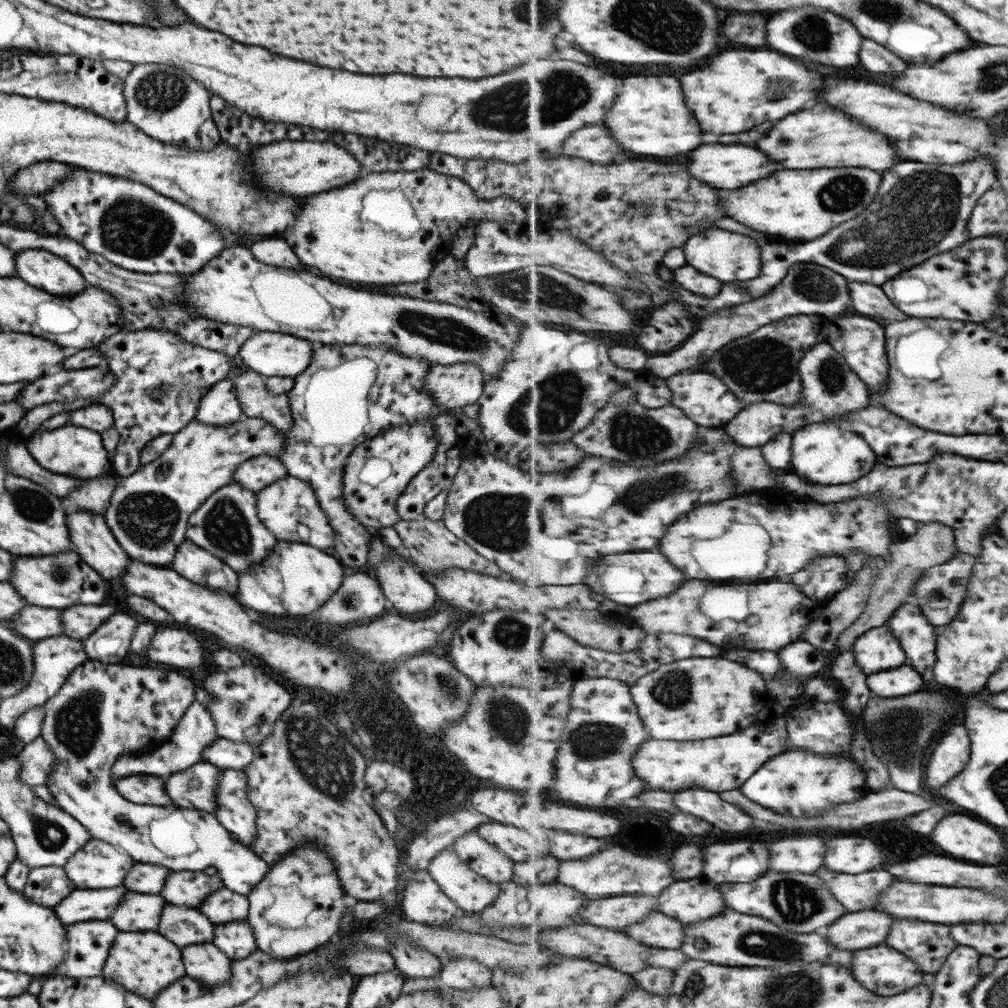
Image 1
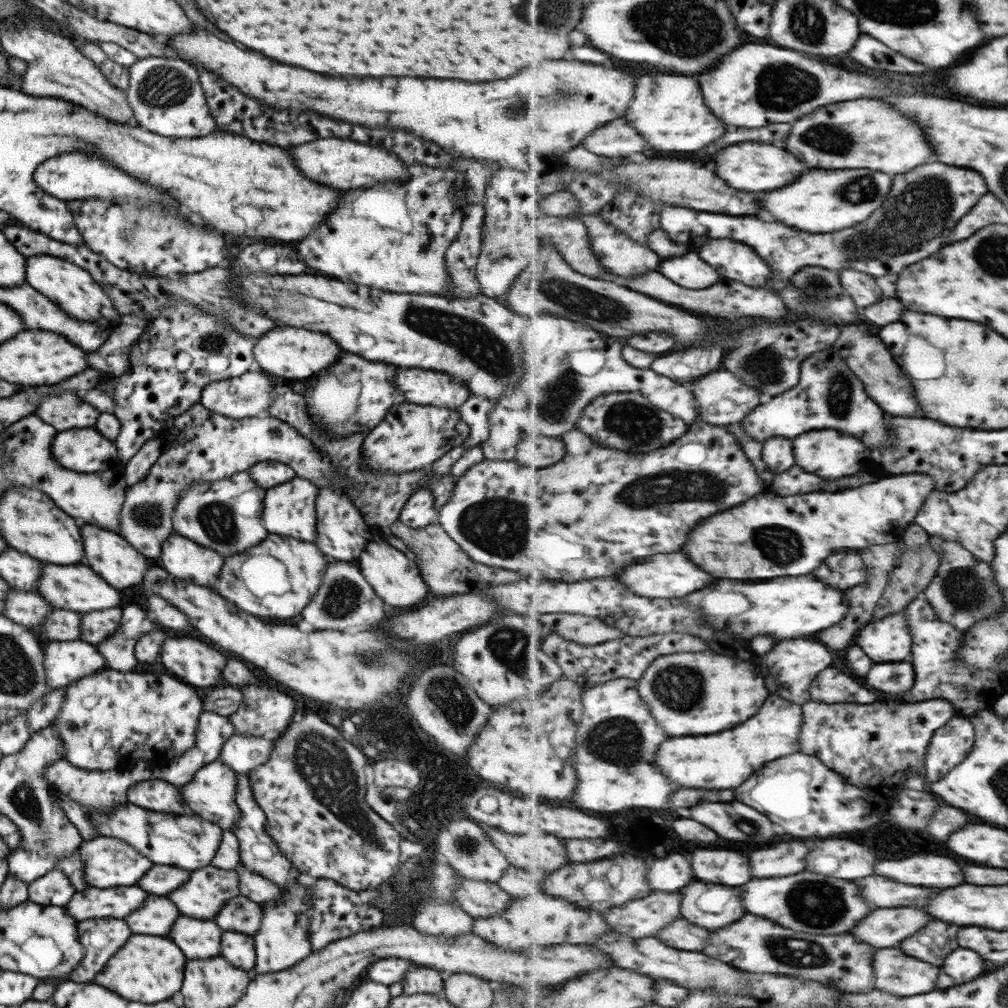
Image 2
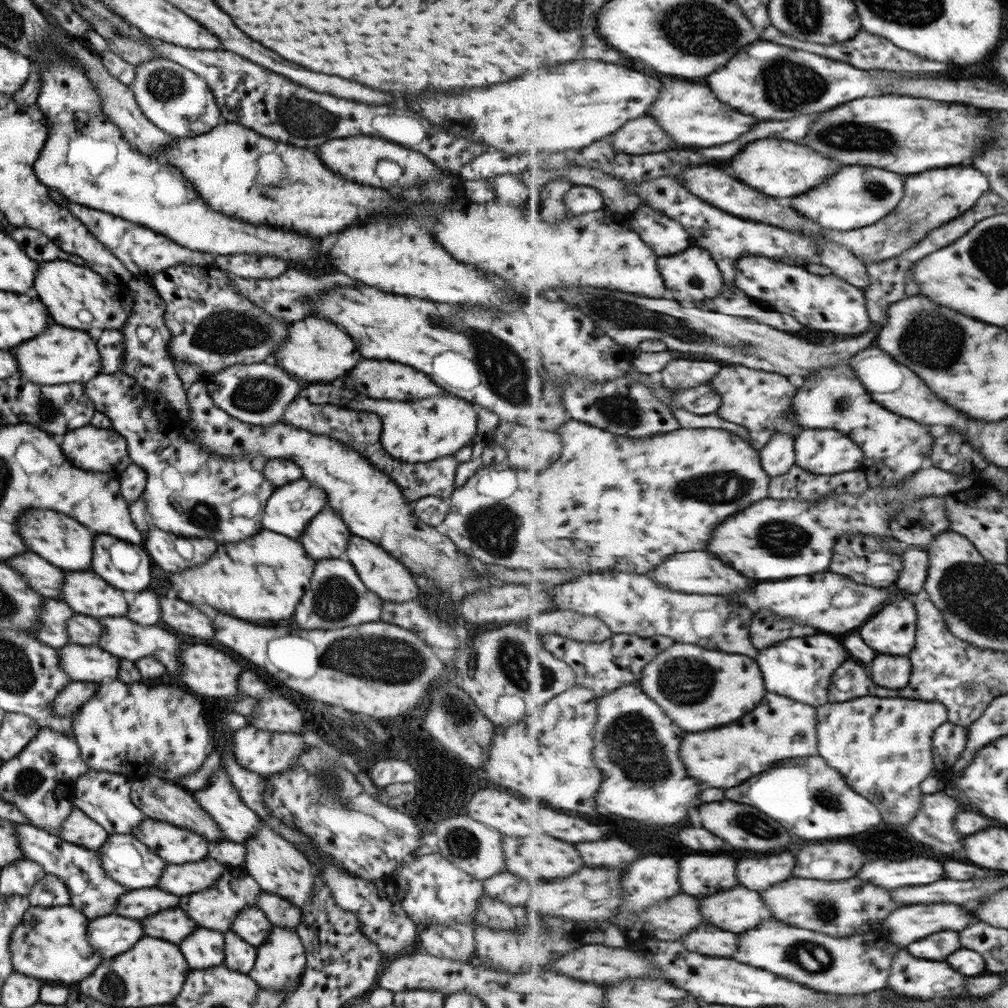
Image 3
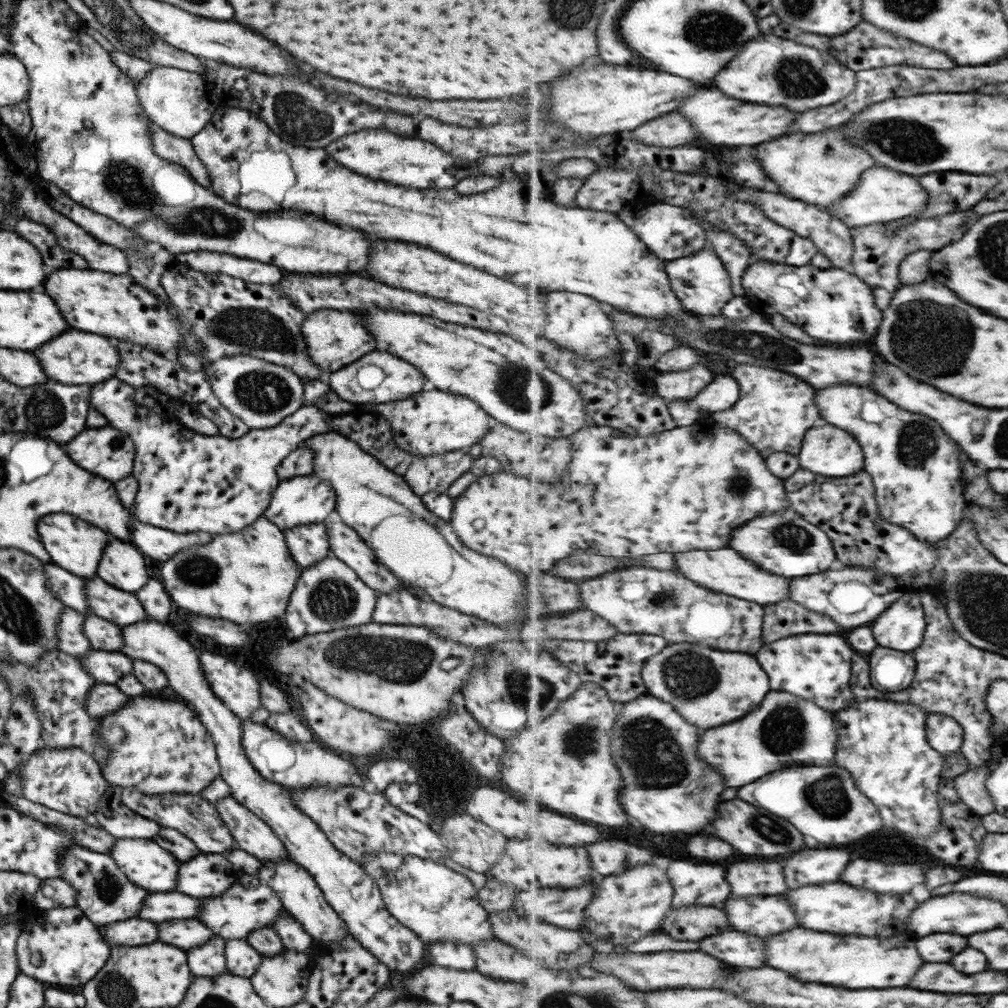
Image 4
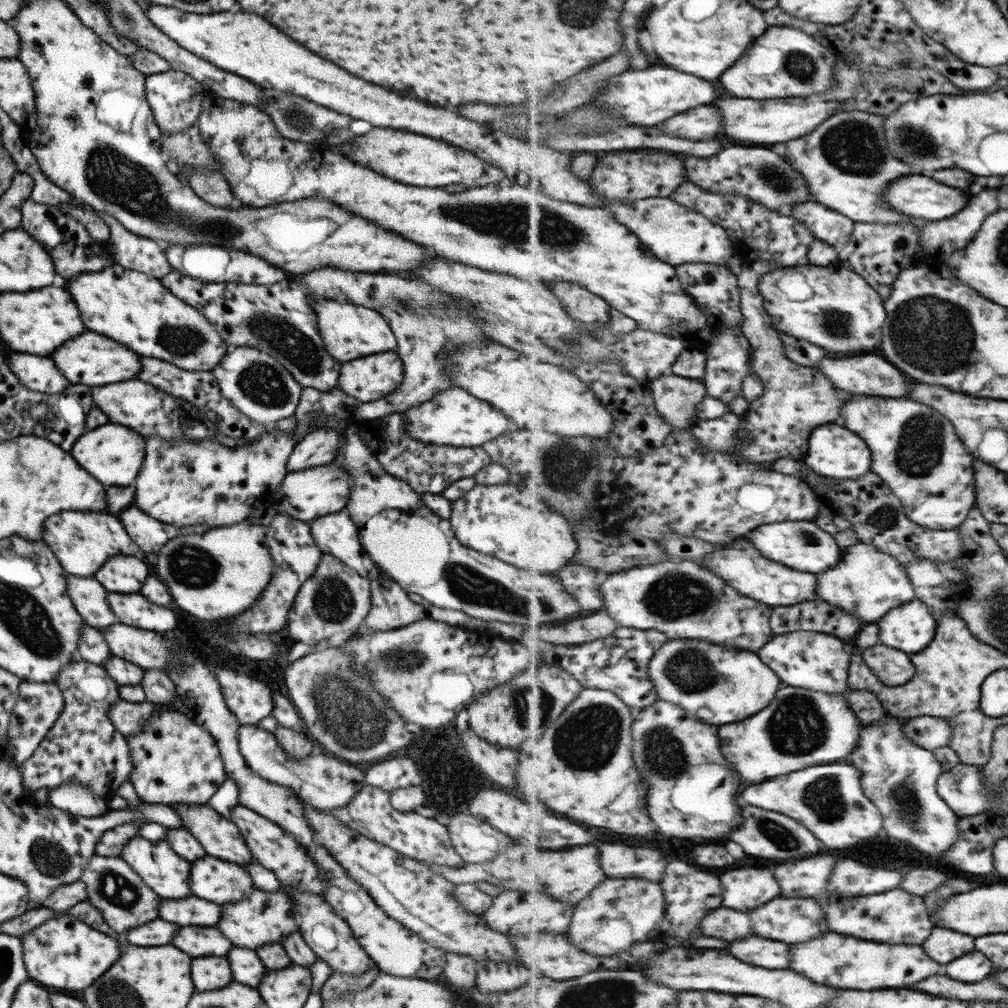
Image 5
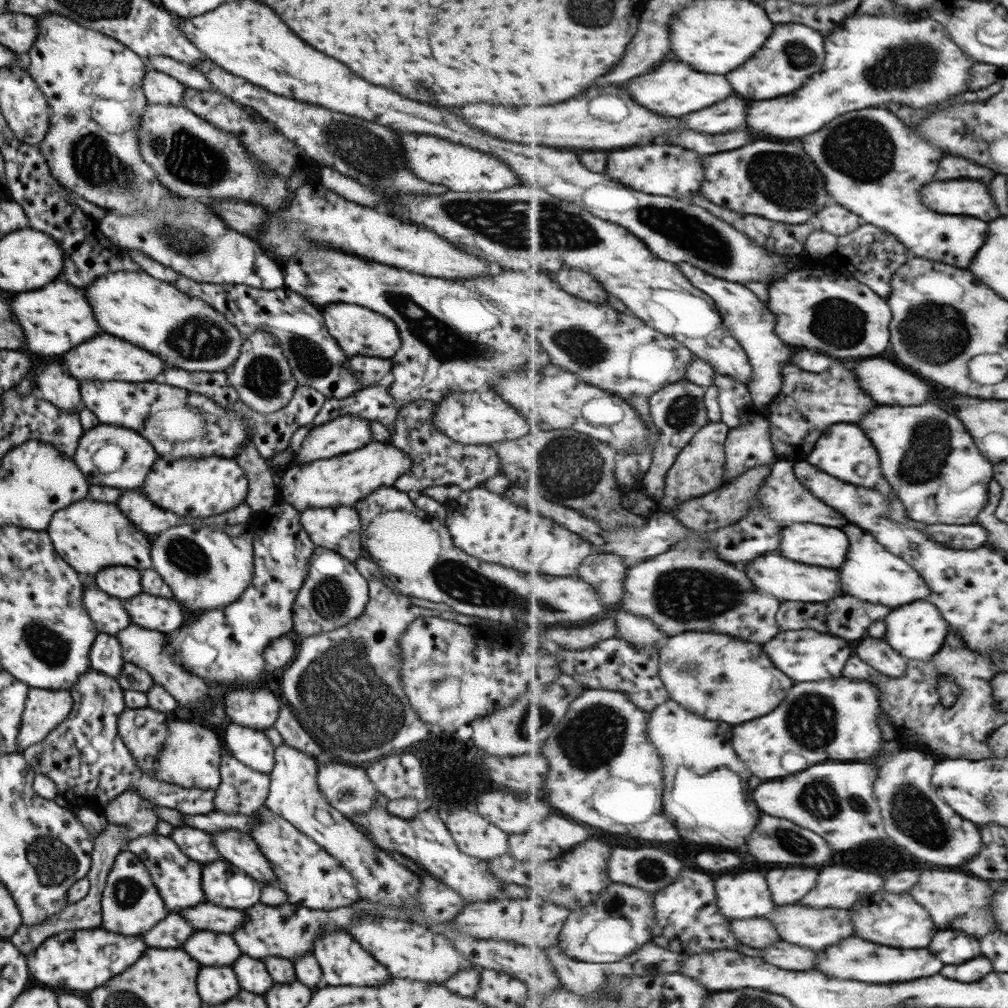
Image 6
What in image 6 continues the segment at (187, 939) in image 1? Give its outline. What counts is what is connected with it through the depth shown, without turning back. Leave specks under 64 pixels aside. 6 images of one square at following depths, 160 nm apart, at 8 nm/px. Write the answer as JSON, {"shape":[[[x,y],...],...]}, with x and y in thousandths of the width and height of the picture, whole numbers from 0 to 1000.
{"shape":[[[197,958],[193,978],[199,994],[206,997],[227,992],[227,989],[233,988],[238,981],[233,965],[229,964],[227,958]]]}

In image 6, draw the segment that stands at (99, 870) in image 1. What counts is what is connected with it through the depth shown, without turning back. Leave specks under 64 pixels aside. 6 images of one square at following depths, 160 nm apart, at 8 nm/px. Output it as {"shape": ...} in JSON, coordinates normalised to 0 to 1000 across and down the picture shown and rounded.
{"shape":[[[154,825],[147,828],[140,828],[133,831],[128,831],[125,835],[125,843],[136,850],[140,857],[148,866],[152,879],[156,882],[162,897],[168,903],[182,903],[188,899],[195,899],[199,895],[203,895],[203,889],[199,885],[199,857],[192,853],[188,853],[179,841],[168,831],[160,829]]]}

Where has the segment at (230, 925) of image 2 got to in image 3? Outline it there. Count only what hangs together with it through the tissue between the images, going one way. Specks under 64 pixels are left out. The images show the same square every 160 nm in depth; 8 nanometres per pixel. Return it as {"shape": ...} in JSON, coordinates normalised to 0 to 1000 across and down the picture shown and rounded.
{"shape":[[[253,898],[240,901],[235,905],[235,911],[231,911],[229,915],[229,925],[233,925],[239,933],[252,939],[262,936],[269,920],[270,917],[261,904]]]}

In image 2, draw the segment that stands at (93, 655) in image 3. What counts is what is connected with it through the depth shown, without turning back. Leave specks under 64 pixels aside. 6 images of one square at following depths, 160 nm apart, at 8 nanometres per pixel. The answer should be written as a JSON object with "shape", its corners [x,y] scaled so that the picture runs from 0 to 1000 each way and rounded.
{"shape":[[[81,635],[42,636],[43,664],[47,687],[64,682],[72,675],[104,665],[104,656],[94,640]]]}

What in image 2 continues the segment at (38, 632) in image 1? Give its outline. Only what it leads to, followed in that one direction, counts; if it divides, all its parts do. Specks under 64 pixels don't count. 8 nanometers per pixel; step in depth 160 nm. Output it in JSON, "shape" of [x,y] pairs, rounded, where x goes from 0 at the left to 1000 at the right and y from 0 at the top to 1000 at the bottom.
{"shape":[[[53,604],[45,610],[42,636],[76,635],[79,628],[79,608],[64,604]]]}

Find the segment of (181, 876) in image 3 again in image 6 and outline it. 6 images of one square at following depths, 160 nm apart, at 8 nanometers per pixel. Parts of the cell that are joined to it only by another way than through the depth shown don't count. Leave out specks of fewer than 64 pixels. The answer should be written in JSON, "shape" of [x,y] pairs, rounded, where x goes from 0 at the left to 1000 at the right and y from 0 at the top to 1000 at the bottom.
{"shape":[[[219,851],[200,856],[198,868],[205,895],[221,901],[243,903],[258,893],[259,877]]]}

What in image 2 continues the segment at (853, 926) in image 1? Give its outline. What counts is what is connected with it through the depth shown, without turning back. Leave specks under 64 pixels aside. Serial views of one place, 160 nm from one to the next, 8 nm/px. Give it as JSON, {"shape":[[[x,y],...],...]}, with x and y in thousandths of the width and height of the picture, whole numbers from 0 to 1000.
{"shape":[[[872,901],[842,925],[864,938],[886,940],[920,915],[924,915],[924,911],[914,901]]]}

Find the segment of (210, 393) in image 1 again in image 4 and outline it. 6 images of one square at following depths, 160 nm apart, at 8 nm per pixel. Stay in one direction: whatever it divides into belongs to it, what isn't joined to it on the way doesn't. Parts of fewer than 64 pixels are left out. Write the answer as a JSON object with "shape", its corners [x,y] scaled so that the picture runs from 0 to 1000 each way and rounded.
{"shape":[[[244,351],[223,353],[200,365],[215,397],[247,426],[269,425],[303,401],[303,378],[286,365]]]}

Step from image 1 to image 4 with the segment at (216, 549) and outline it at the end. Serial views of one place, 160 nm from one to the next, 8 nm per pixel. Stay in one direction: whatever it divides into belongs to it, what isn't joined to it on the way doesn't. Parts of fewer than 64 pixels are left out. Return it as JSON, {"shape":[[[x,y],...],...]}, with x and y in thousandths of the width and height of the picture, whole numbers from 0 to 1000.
{"shape":[[[108,375],[100,381],[90,383],[89,403],[104,414],[108,424],[124,430],[132,439],[134,454],[130,471],[136,477],[137,483],[129,505],[131,515],[170,528],[206,528],[211,532],[237,528],[251,520],[265,504],[271,485],[278,477],[273,465],[279,456],[294,445],[300,437],[327,428],[325,415],[328,411],[316,407],[312,402],[302,401],[269,425],[246,426],[241,433],[234,436],[216,431],[203,433],[177,420],[174,413],[156,412],[133,400],[134,388],[133,384],[121,377]]]}

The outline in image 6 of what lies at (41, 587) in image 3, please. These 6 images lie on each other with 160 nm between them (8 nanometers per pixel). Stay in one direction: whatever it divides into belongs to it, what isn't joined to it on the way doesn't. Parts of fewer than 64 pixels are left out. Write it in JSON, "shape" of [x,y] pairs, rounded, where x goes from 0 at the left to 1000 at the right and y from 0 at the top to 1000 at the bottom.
{"shape":[[[81,579],[80,597],[98,627],[113,630],[130,619],[120,597],[96,582]]]}

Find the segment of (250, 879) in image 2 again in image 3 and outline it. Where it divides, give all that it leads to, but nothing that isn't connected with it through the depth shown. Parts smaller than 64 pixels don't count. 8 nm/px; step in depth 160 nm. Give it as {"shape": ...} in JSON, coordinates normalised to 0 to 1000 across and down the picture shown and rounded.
{"shape":[[[263,884],[255,888],[252,898],[261,904],[270,918],[276,920],[292,923],[299,909],[297,900],[291,899],[278,889]]]}

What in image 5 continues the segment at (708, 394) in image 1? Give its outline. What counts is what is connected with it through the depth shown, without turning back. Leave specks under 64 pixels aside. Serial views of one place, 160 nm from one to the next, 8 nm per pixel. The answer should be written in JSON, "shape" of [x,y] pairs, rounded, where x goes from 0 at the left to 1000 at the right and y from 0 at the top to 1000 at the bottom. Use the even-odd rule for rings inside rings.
{"shape":[[[751,259],[739,263],[732,273],[735,306],[739,313],[735,329],[745,339],[744,362],[747,370],[757,378],[758,392],[745,398],[744,404],[736,412],[723,409],[712,416],[692,418],[686,425],[702,447],[731,449],[735,456],[750,459],[768,459],[782,453],[797,457],[802,450],[806,429],[814,421],[828,419],[836,403],[830,385],[816,371],[809,369],[807,364],[787,359],[780,352],[778,339],[769,324],[769,315],[758,305],[759,297],[753,288],[755,275],[773,264],[770,260]],[[736,425],[744,429],[744,436],[740,439],[736,439],[732,434]]]}

